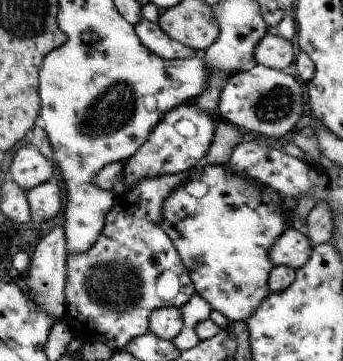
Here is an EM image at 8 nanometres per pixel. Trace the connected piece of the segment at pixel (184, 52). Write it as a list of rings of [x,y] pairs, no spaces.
[[[142,19],[135,26],[138,38],[150,52],[154,52],[156,56],[166,58],[168,60],[189,59],[199,54],[194,48],[180,44],[173,37],[168,36],[161,28],[158,22],[150,22],[150,20]]]

